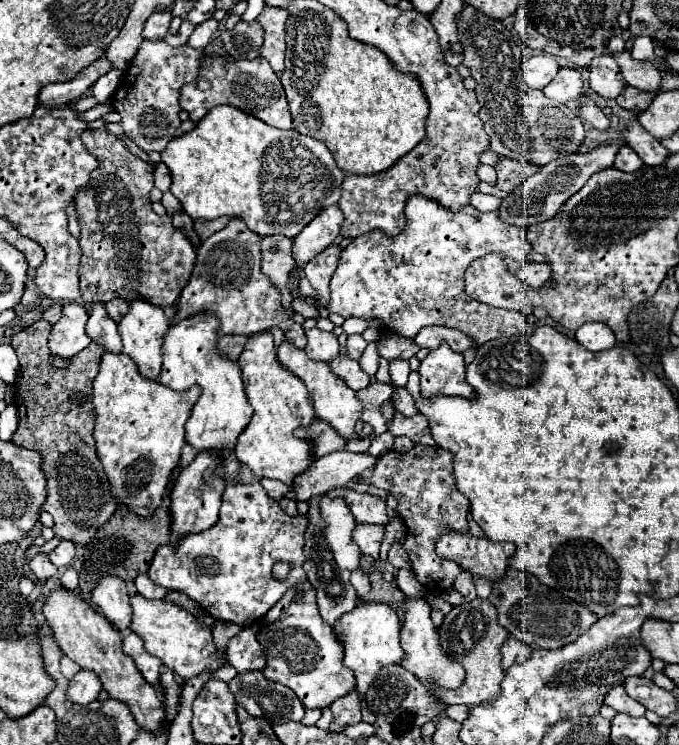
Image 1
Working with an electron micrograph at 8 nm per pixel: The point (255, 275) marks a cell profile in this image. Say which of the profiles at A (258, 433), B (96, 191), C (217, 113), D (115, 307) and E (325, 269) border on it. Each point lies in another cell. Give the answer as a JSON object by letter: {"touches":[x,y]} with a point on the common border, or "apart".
{"A":{"touches":[258,332]},"B":{"touches":[188,279]},"C":{"touches":[247,226]},"D":"apart","E":"apart"}

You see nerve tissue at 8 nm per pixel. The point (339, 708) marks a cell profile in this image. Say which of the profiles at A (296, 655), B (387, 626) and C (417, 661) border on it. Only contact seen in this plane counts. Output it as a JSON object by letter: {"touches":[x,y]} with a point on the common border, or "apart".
{"A":{"touches":[343,696]},"B":{"touches":[360,702]},"C":"apart"}

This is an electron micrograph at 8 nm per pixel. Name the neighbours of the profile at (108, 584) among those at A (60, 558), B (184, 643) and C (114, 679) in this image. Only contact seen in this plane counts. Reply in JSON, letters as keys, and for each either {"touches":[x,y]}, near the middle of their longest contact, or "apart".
{"A":"apart","B":{"touches":[131,612]},"C":{"touches":[109,621]}}

